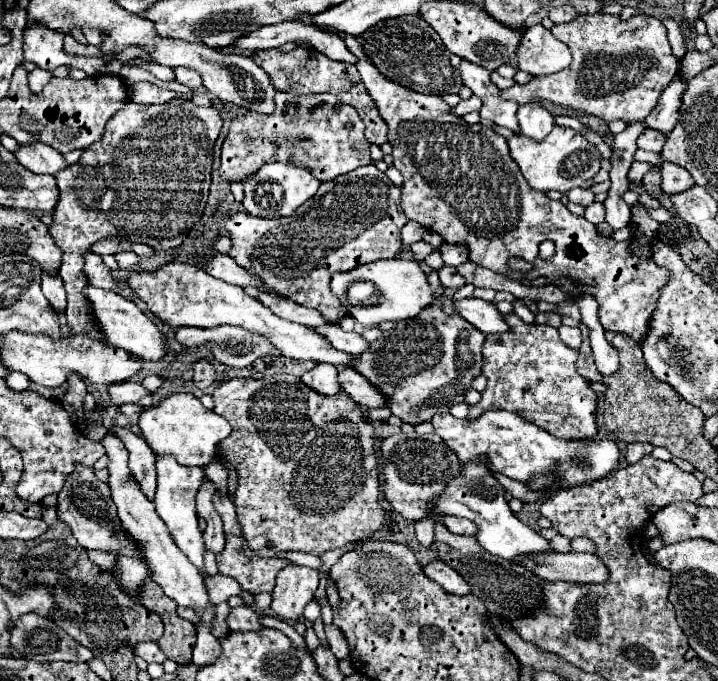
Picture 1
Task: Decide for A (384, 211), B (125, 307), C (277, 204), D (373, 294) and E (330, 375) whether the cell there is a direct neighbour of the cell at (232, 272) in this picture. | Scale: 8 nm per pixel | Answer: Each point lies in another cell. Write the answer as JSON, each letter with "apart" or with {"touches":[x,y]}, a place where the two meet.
{"A":{"touches":[250,272]},"B":"apart","C":"apart","D":"apart","E":"apart"}

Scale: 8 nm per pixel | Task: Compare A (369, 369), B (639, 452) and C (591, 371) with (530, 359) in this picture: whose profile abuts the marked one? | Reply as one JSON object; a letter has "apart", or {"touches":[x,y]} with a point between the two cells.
{"A":{"touches":[482,354]},"B":"apart","C":{"touches":[577,370]}}

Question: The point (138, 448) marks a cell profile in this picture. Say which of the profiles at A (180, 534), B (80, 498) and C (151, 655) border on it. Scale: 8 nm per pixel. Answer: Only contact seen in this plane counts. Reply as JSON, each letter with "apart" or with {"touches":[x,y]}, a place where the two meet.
{"A":{"touches":[156,477]},"B":"apart","C":"apart"}

